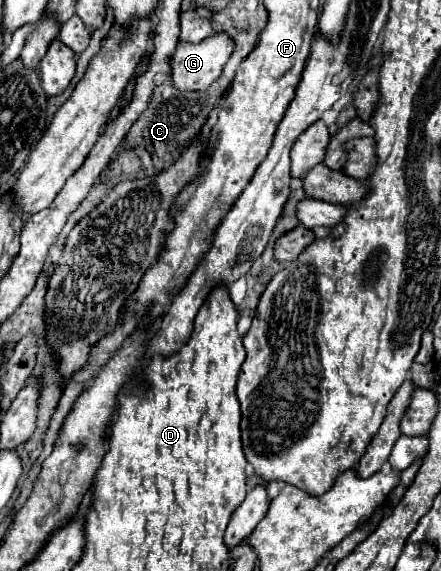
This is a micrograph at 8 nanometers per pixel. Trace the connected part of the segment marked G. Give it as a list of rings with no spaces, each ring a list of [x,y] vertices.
[[[214,33],[208,39],[204,39],[202,43],[178,41],[176,51],[172,53],[172,59],[170,59],[172,85],[178,91],[204,91],[204,89],[208,89],[220,77],[222,67],[230,59],[232,51],[234,51],[234,43],[226,33]]]

